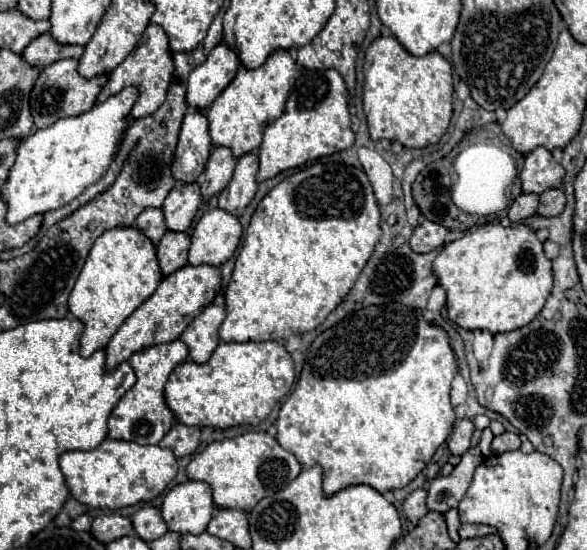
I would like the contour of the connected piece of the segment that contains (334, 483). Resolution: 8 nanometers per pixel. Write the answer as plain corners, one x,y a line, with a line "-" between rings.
398,303
366,307
320,333
308,347
298,383
280,407
276,439
304,467
322,467
326,497
350,485
370,485
378,493
402,489
426,467
452,431
456,415
448,395
454,375
456,361
446,331
430,325
420,309

